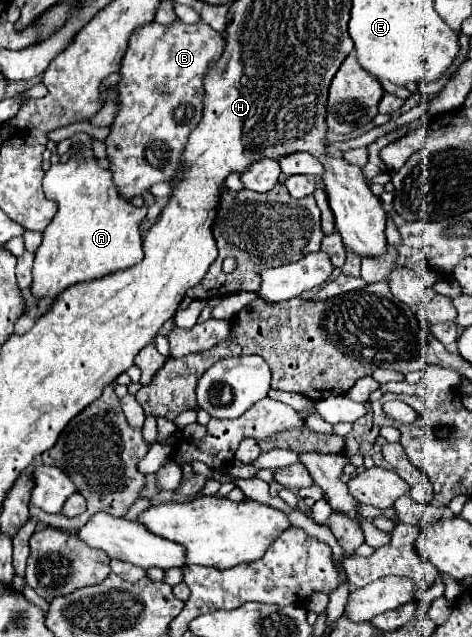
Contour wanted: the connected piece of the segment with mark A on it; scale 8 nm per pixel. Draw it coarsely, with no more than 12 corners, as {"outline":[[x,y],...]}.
{"outline":[[92,157],[56,163],[30,289],[70,285],[134,267],[138,225],[157,201],[126,203]]}

